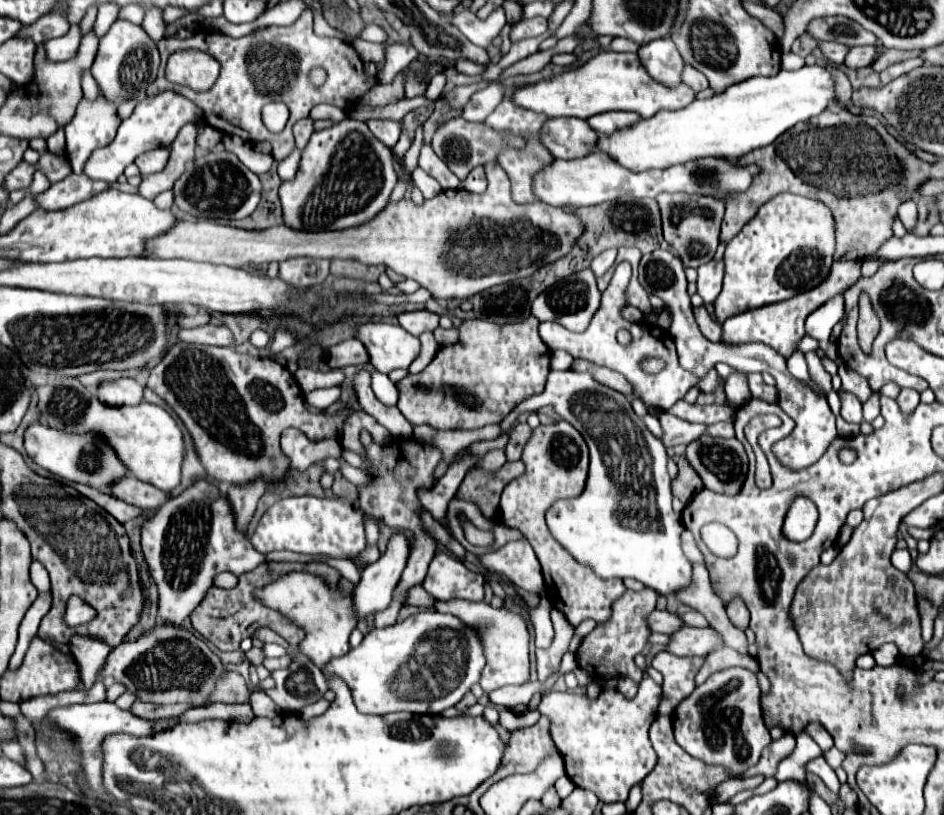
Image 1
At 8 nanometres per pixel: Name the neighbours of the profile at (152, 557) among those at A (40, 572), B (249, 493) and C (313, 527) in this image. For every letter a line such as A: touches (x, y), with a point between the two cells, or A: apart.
A: apart
B: touches (235, 515)
C: touches (253, 546)

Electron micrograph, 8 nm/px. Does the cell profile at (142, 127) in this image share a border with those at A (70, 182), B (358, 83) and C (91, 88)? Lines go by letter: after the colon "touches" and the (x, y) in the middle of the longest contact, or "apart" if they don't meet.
A: touches (96, 179)
B: touches (182, 96)
C: apart

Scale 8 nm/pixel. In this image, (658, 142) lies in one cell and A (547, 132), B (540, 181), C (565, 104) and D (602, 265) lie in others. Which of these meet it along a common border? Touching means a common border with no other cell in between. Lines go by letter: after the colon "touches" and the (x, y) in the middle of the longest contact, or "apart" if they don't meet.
A: touches (595, 142)
B: touches (660, 168)
C: touches (668, 110)
D: apart

